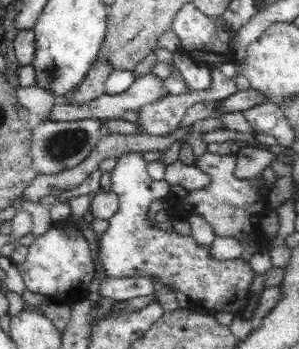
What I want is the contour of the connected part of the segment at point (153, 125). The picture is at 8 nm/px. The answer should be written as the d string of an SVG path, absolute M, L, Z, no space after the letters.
M210 69L210 79L214 79L214 83L210 85L210 89L206 89L206 93L192 91L186 95L172 95L170 99L162 99L158 103L140 107L142 119L138 125L142 127L142 131L146 131L146 135L166 137L180 129L180 123L186 117L188 107L196 103L218 103L226 99L232 85L226 79L222 79L220 69Z

